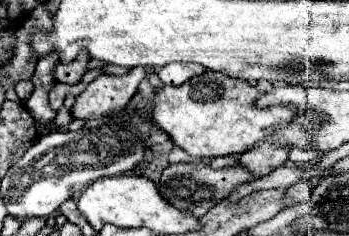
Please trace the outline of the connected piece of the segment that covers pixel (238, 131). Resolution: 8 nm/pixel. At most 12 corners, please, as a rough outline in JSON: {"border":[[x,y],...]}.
{"border":[[223,72],[157,92],[153,118],[191,158],[243,154],[293,106]]}

